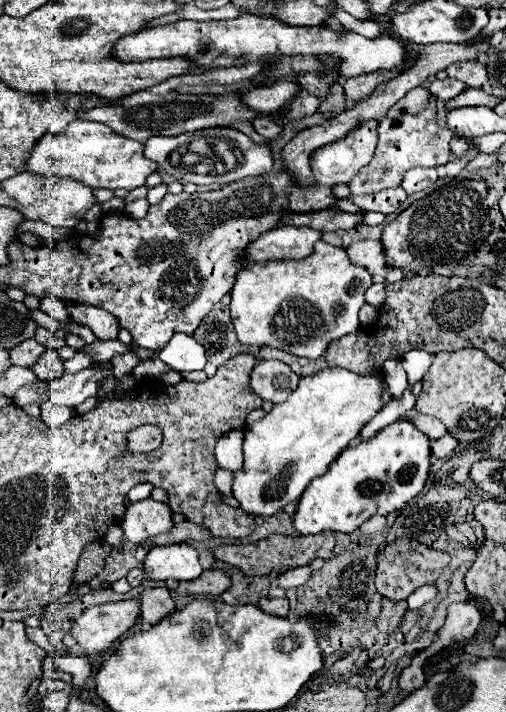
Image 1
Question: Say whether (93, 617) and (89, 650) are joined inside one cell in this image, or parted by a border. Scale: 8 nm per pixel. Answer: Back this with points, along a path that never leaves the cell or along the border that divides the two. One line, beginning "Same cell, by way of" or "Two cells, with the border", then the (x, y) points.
Same cell, by way of (99, 636)

